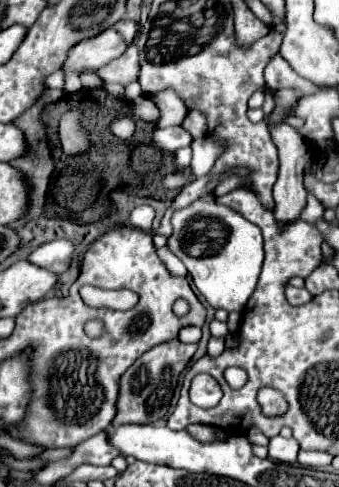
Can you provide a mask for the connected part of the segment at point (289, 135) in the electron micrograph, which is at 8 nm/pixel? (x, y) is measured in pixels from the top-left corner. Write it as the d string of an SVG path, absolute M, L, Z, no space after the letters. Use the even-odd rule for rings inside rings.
M277 89L273 93L273 99L275 99L275 109L271 115L265 115L265 123L269 127L269 133L271 133L271 139L277 147L277 153L279 153L279 175L277 175L277 183L273 187L273 199L275 199L275 217L279 223L289 223L293 219L297 219L301 215L301 209L305 207L305 197L307 197L307 191L303 187L303 167L305 167L305 161L309 157L313 157L313 151L309 147L309 143L305 143L301 139L301 133L297 129L293 129L285 119L289 117L289 107L293 101L297 101L297 95L299 91L295 89Z

